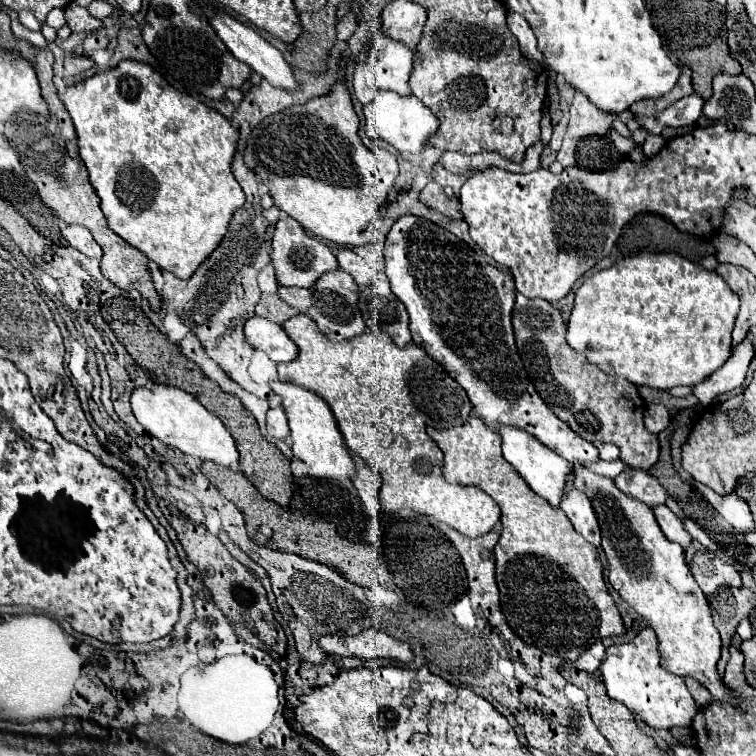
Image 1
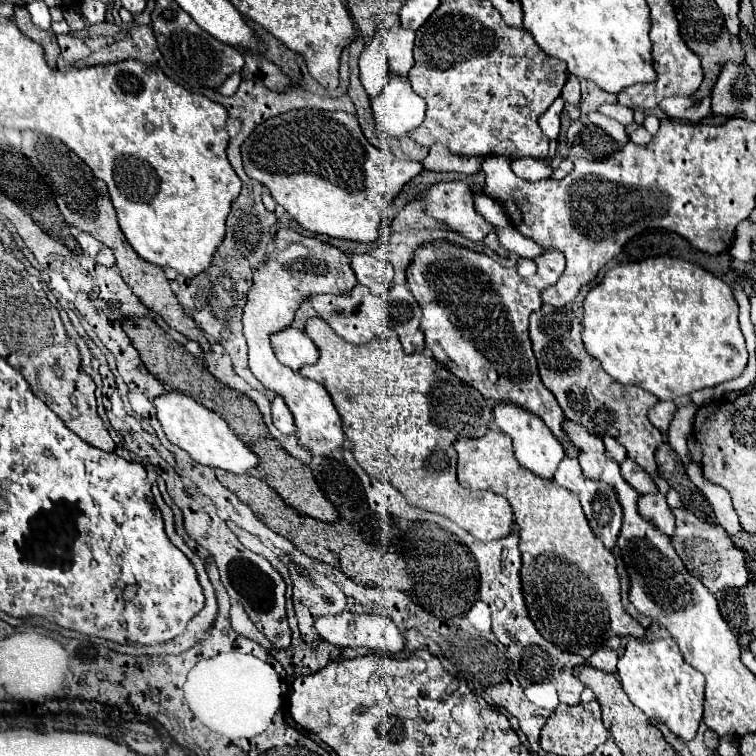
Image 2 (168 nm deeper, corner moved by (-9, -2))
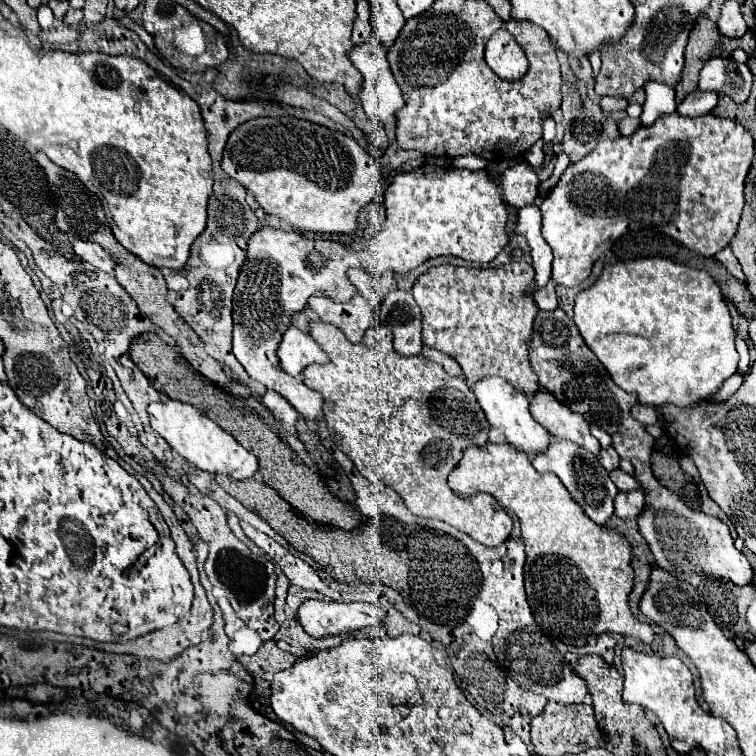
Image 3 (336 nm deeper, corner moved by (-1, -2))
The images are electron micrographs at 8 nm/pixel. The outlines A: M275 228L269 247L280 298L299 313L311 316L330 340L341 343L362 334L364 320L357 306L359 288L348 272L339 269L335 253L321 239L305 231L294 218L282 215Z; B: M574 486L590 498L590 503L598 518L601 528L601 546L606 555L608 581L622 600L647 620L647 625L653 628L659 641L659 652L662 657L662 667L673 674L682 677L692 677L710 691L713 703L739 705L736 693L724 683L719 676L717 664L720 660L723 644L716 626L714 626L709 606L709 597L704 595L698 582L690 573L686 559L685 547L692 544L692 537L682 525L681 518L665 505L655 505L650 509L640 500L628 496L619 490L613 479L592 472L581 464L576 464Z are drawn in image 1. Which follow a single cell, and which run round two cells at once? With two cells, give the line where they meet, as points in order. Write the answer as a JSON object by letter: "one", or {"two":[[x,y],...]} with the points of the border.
{"A":{"two":[[338,269],[326,271],[312,287],[279,286]]},"B":{"two":[[651,509],[650,511],[664,535],[684,548]]}}

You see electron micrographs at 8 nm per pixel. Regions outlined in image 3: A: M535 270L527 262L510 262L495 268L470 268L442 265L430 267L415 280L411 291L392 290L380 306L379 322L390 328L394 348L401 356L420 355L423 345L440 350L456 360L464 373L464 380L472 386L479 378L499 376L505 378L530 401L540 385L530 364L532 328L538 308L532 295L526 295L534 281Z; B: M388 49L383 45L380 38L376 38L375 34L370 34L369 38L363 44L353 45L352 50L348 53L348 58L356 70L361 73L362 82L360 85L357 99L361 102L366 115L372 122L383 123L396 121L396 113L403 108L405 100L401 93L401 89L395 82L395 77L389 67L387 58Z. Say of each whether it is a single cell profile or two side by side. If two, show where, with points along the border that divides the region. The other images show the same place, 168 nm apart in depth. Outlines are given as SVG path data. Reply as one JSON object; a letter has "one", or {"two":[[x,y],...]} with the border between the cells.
{"A":{"two":[[410,291],[421,312],[421,340],[423,344]]},"B":"one"}

